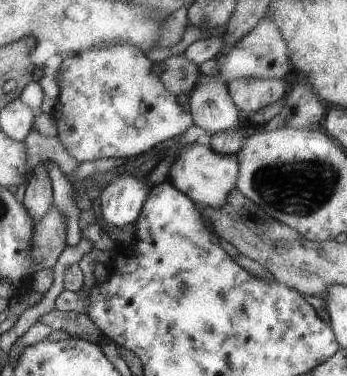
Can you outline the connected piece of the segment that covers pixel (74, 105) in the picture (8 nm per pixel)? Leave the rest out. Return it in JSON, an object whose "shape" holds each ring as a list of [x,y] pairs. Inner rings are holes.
{"shape":[[[116,42],[110,46],[96,46],[94,50],[90,48],[90,50],[81,51],[80,54],[66,54],[63,56],[62,66],[60,66],[58,74],[60,74],[60,88],[58,88],[57,103],[52,107],[50,114],[56,118],[55,121],[58,123],[58,140],[62,142],[62,146],[68,150],[68,154],[78,163],[92,162],[92,160],[100,160],[100,158],[130,158],[130,156],[142,155],[152,148],[170,145],[190,126],[195,124],[191,111],[182,104],[178,104],[176,96],[164,86],[155,69],[155,64],[146,57],[146,54],[138,46],[130,46],[128,42]]]}

